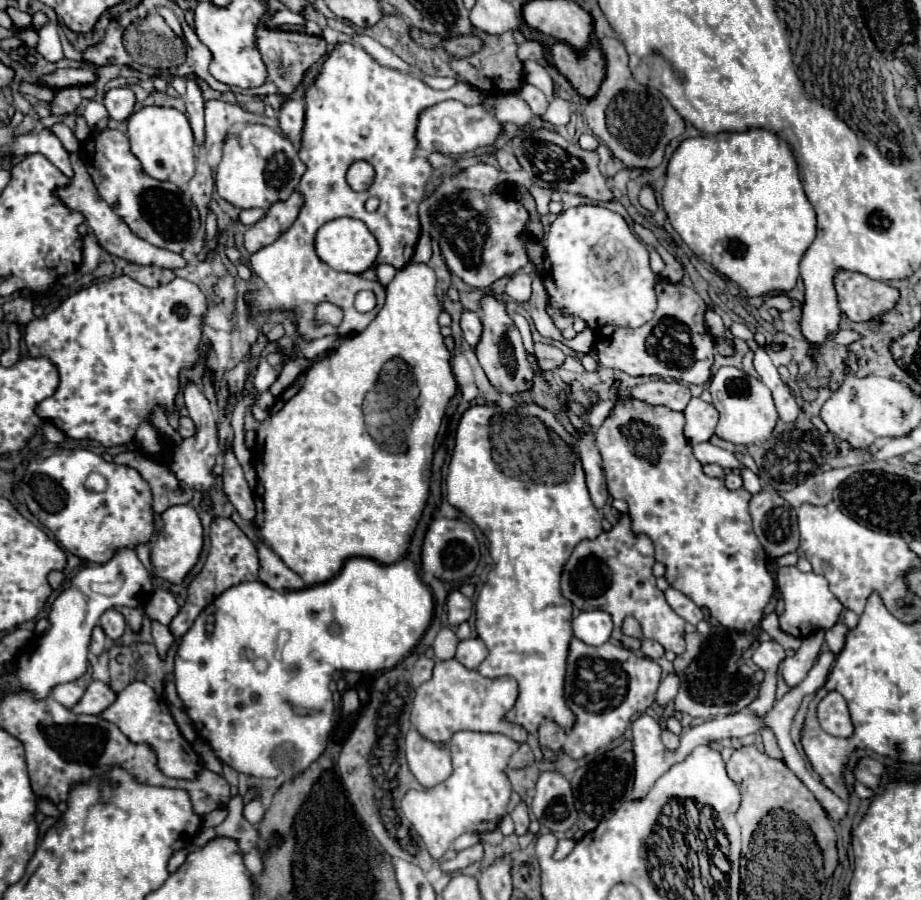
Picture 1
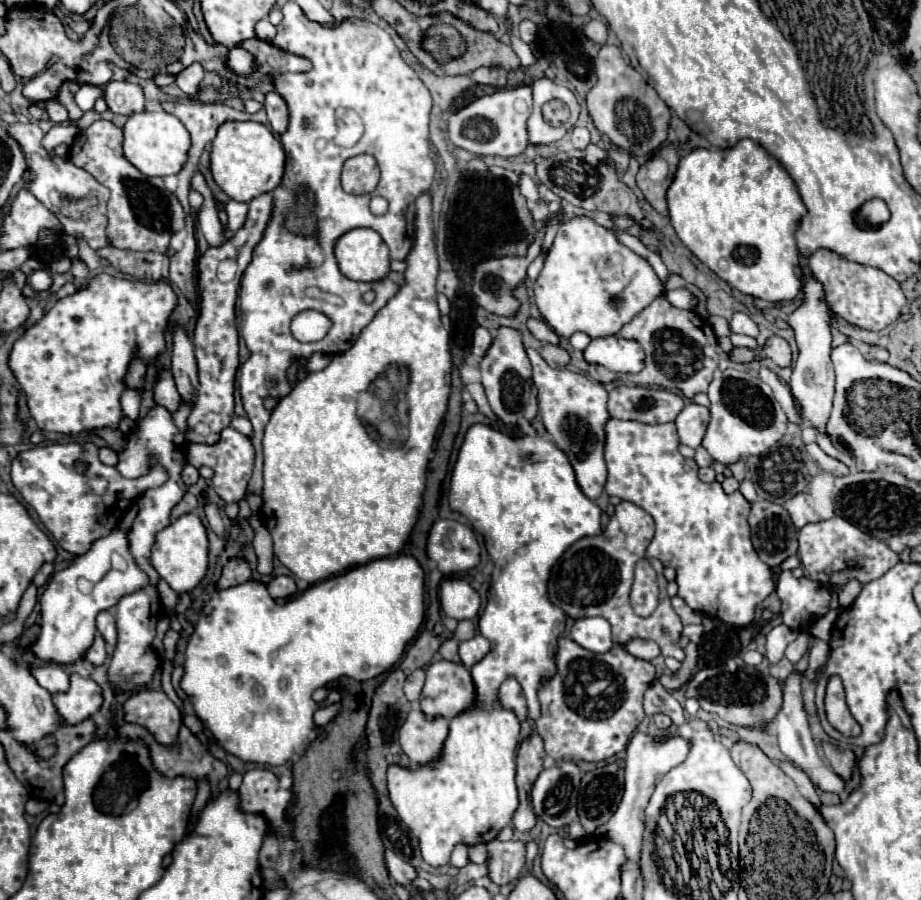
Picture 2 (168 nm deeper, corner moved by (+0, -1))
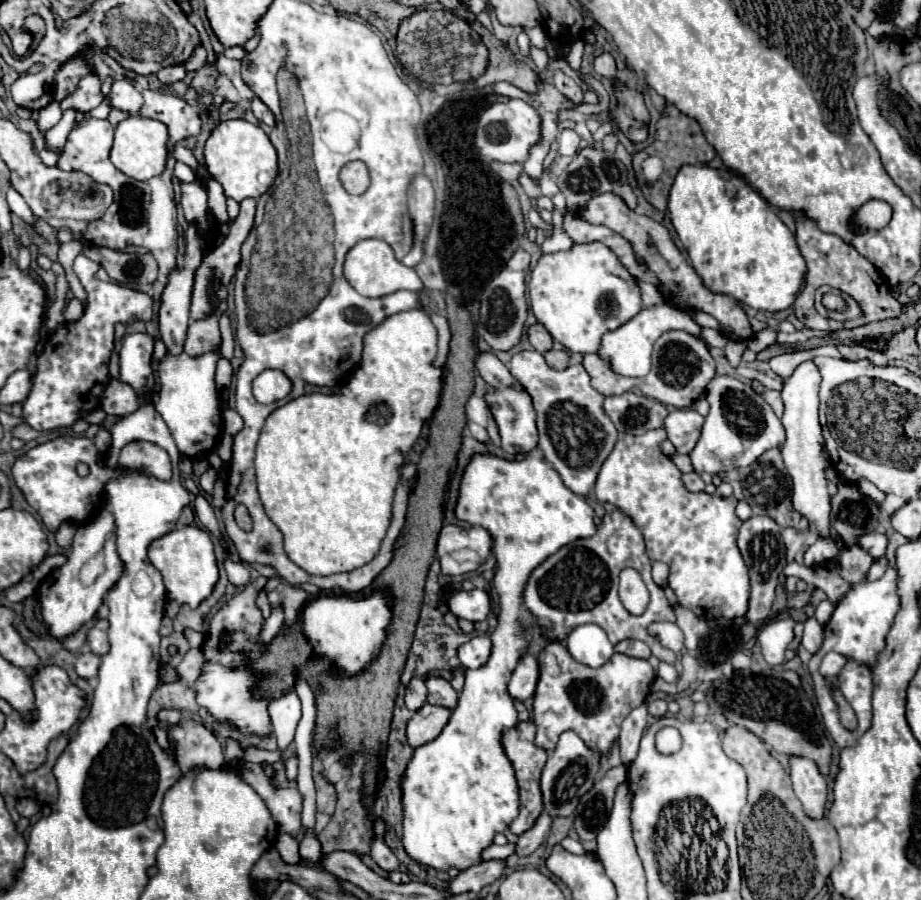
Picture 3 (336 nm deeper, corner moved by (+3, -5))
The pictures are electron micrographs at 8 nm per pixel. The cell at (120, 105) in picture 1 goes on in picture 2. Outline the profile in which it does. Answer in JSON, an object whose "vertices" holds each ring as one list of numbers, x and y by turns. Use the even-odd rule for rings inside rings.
{"vertices":[[109,82,105,86,103,98,113,114,131,116,135,112,145,110,143,90,141,90,141,86,131,84,131,82]]}

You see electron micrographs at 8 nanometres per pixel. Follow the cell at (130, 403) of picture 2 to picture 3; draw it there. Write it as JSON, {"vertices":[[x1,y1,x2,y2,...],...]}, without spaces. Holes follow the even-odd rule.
{"vertices":[[110,380,110,384,106,386,106,390,102,394,100,408,110,416,124,416,124,414,134,412,138,408,138,404,140,404,140,398,128,384]]}

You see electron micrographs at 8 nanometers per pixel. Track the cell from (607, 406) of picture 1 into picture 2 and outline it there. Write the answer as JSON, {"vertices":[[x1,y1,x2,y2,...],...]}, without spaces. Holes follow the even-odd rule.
{"vertices":[[617,386,609,392,607,410,611,418,637,420,645,424,671,422,683,410,685,400,663,388]]}

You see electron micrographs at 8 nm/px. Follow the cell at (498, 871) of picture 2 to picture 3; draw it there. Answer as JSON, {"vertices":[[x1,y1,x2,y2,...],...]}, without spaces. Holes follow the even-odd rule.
{"vertices":[[540,814,538,820,534,822,534,826,530,830,526,830,524,834,520,834,518,844,516,844,516,854,530,856,544,842,544,838,550,832,550,826,552,826,550,814]]}

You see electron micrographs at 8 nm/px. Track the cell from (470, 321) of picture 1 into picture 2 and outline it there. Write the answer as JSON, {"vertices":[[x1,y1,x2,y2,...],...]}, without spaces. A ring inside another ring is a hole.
{"vertices":[[475,326,473,328,473,344,471,344,471,352,475,356,483,356,487,352,487,348,491,346,491,332,483,326]]}

